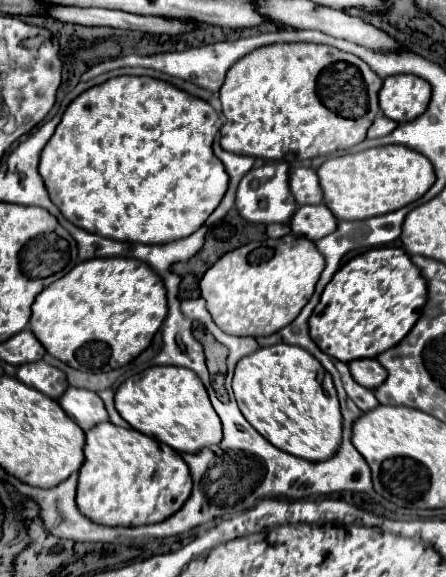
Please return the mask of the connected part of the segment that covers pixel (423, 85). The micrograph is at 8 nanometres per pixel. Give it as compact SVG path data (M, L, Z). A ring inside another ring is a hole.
M398 74L384 80L380 90L382 112L396 122L410 122L422 116L430 102L430 84L414 74Z

